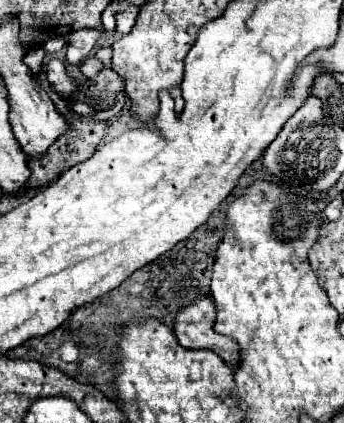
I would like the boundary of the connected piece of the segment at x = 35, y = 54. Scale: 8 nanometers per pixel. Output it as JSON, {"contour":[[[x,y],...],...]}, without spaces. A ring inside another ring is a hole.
{"contour":[[[41,47],[37,49],[29,49],[29,53],[25,55],[23,63],[29,67],[29,71],[37,77],[41,71],[43,71],[43,57],[45,57],[45,51]]]}

